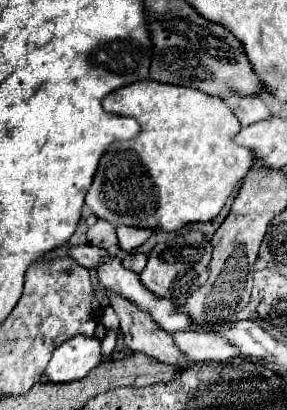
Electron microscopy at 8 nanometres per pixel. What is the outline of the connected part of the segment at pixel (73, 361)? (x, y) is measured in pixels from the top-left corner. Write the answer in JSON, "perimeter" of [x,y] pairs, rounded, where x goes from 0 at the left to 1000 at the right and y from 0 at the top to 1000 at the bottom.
{"perimeter":[[[272,817],[216,837],[167,895],[160,915],[181,934],[237,934],[300,920],[334,890],[355,885],[355,832],[341,822]]]}

